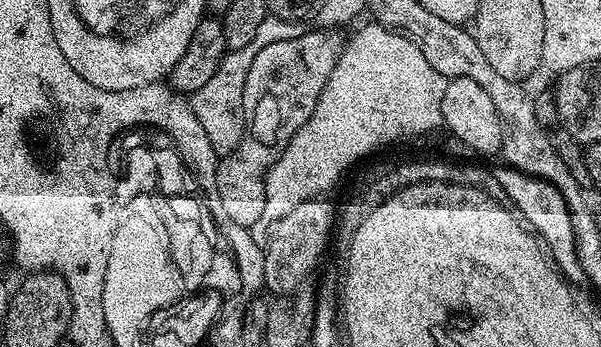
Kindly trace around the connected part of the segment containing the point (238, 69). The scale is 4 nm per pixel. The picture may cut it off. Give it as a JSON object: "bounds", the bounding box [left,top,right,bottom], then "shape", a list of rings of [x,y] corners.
{"bounds":[189,17,305,156],"shape":[[[268,17],[261,21],[253,41],[236,51],[228,51],[223,56],[221,65],[213,77],[209,77],[206,85],[201,85],[194,95],[190,96],[189,102],[193,113],[197,113],[197,121],[201,121],[201,129],[205,129],[205,137],[209,137],[209,145],[213,145],[216,156],[232,155],[237,145],[245,134],[245,120],[243,117],[243,94],[245,93],[245,77],[249,77],[249,65],[253,65],[253,57],[265,49],[273,41],[285,41],[298,35],[305,30],[302,22],[293,19],[277,19]]]}

